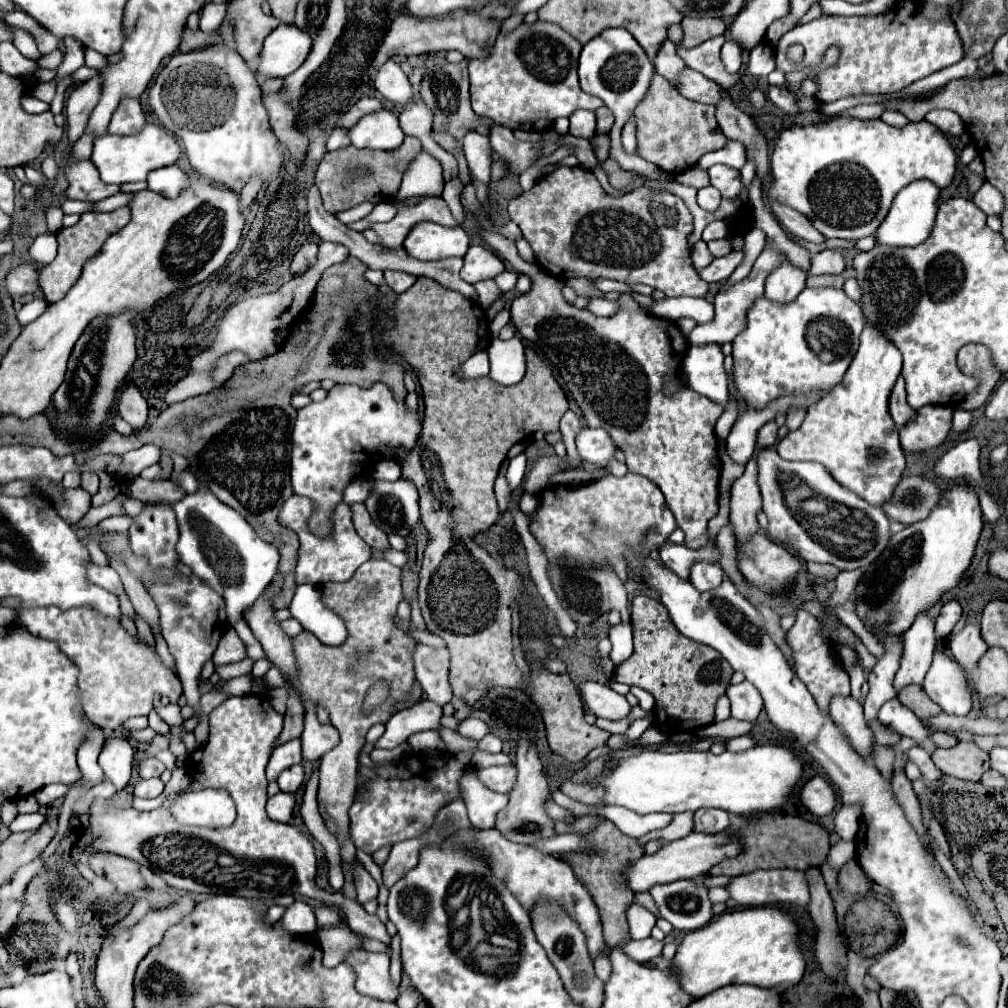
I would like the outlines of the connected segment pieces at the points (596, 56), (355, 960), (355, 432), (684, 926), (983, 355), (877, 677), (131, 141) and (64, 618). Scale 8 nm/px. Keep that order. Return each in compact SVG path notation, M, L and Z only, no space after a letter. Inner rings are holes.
M621 28L603 30L597 38L589 40L583 46L581 56L579 56L579 82L581 82L583 92L601 98L605 102L605 106L609 106L611 112L615 114L614 125L611 129L609 158L613 158L621 166L621 170L643 172L643 174L647 174L647 180L659 180L659 178L665 180L665 176L661 176L661 172L653 164L645 162L641 156L627 154L621 146L621 126L633 114L637 102L645 96L653 74L655 74L655 70L653 70L649 58L645 58L645 50L641 50L637 40L627 30L621 30Z
M357 948L351 950L351 954L345 958L345 964L355 970L357 992L387 1002L397 1000L397 986L393 986L389 980L389 954Z
M385 384L373 388L335 386L321 402L311 402L297 412L291 450L291 486L299 496L315 502L311 526L317 536L329 536L333 506L341 502L343 488L357 468L381 458L393 458L397 448L413 448L421 426L417 414L405 412L405 404L395 400Z
M677 880L673 884L653 886L651 896L659 906L661 916L671 922L675 930L691 932L713 918L707 888L699 880ZM673 902L679 910L673 908Z
M967 344L959 350L959 368L965 374L973 374L973 376L981 378L981 386L973 394L969 394L969 398L965 398L965 402L961 404L963 410L975 410L993 392L993 388L999 380L999 370L995 370L991 366L991 354L981 344Z
M879 636L881 644L885 646L885 656L881 656L875 664L875 668L869 672L867 682L869 682L869 694L865 698L865 722L867 726L877 720L879 708L893 700L895 688L893 688L893 676L899 668L899 658L901 658L901 638L891 638L891 636Z
M147 124L137 136L103 134L95 138L91 162L97 166L99 178L105 184L123 184L123 182L145 180L151 170L175 164L175 160L179 158L179 152L181 148L169 130L163 130L163 126L157 126L157 124Z
M89 606L69 610L35 608L21 612L19 618L33 636L55 640L61 652L79 666L79 698L83 710L103 730L115 730L131 716L147 716L153 708L155 694L169 696L173 704L183 694L179 678L163 664L149 642L139 634L129 634L117 618L105 616Z

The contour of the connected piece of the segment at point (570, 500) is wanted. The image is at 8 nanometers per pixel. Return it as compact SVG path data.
M629 472L623 478L605 476L593 484L573 488L545 488L529 528L549 558L569 562L569 566L599 566L607 564L611 554L625 558L625 544L631 544L641 554L657 550L667 542L677 522L659 486Z

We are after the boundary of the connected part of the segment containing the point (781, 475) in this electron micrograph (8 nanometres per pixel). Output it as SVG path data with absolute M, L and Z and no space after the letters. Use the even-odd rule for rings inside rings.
M775 448L757 450L763 512L769 518L769 538L795 548L805 562L833 564L839 570L857 570L875 562L889 542L889 518L879 506L867 504L845 490L815 462L783 460Z

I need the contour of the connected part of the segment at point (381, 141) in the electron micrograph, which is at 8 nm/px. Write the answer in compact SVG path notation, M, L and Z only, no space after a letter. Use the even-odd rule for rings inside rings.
M389 110L367 114L361 122L357 122L357 126L349 128L347 134L353 146L371 150L395 150L405 138L397 116Z

